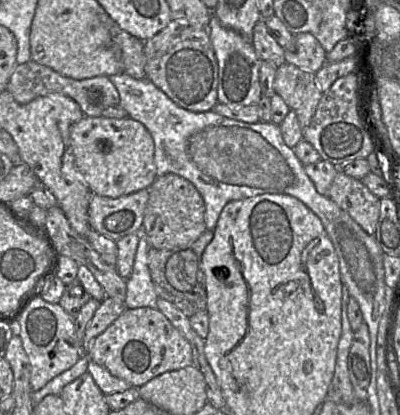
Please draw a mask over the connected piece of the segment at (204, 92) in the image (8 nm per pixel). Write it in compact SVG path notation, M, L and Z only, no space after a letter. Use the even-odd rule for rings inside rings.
M171 19L168 25L143 44L146 77L178 106L193 112L213 110L218 103L218 62L207 28Z

